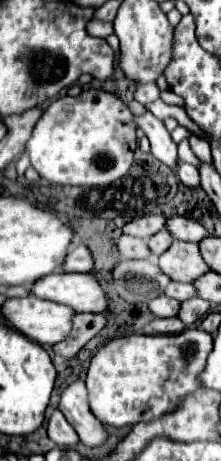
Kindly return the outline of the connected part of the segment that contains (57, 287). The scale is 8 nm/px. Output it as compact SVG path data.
M51 273L31 287L31 295L69 305L73 311L105 313L107 299L91 273Z

